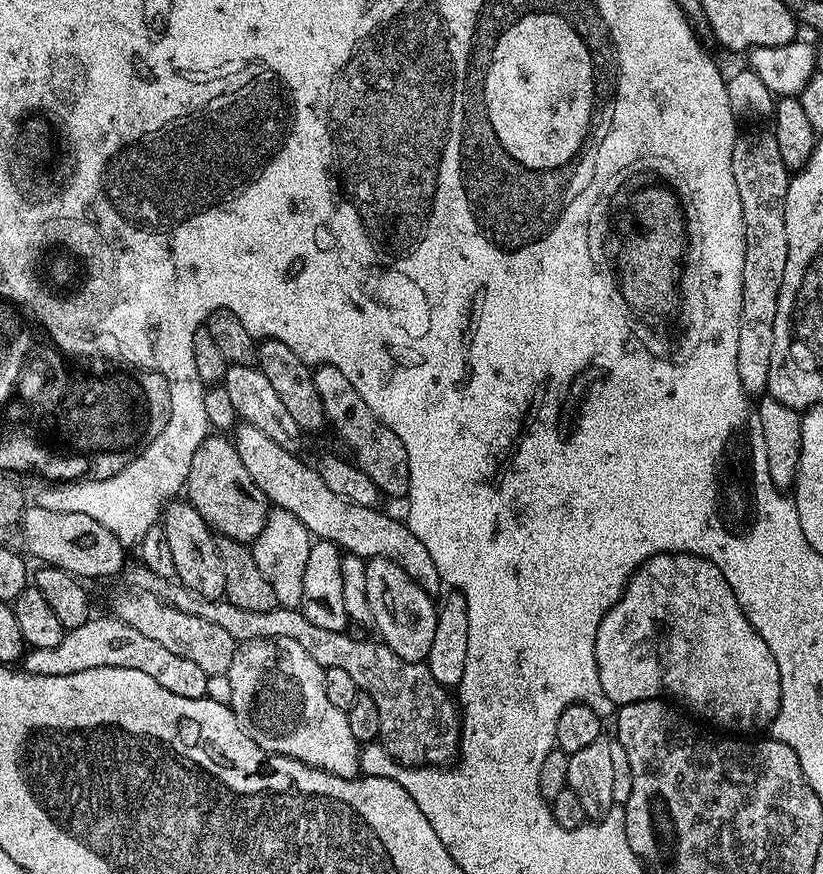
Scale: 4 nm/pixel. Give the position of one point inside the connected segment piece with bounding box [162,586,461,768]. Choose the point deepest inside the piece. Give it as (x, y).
(420, 721)

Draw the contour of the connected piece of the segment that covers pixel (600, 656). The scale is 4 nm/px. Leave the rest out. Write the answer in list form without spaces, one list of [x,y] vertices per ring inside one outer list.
[[[660,552],[632,573],[620,600],[598,626],[594,654],[602,690],[616,706],[639,700],[681,700],[697,708],[710,723],[737,728],[740,734],[767,729],[780,709],[778,662],[774,662],[770,646],[746,618],[722,570],[691,552]]]

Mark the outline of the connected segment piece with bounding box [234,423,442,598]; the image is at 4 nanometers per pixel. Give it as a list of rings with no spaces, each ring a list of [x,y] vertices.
[[[241,423],[235,429],[234,443],[238,450],[238,458],[242,458],[242,466],[246,466],[246,471],[249,472],[250,478],[254,478],[258,490],[262,490],[262,494],[275,507],[285,508],[287,512],[294,514],[294,518],[298,518],[298,522],[302,522],[302,526],[306,526],[313,537],[339,544],[345,553],[353,556],[386,558],[390,562],[402,566],[406,570],[406,574],[410,574],[410,578],[414,578],[414,582],[418,582],[418,586],[422,586],[422,590],[426,590],[429,596],[439,597],[442,581],[438,574],[438,566],[434,566],[434,558],[430,558],[426,546],[422,546],[422,542],[418,542],[418,538],[409,530],[403,519],[395,520],[394,517],[380,512],[379,507],[367,508],[338,498],[338,494],[334,494],[334,490],[330,490],[330,486],[326,486],[326,482],[322,482],[319,471],[313,465],[311,468],[310,465],[303,464],[299,460],[301,458],[299,455],[287,452],[282,446],[278,446],[278,442],[274,442],[274,438],[266,438],[266,434],[262,434],[262,430],[258,430],[254,426]]]

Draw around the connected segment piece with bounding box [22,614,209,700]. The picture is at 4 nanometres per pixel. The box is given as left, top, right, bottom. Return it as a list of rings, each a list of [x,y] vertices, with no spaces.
[[[112,614],[98,616],[89,618],[82,626],[67,629],[62,642],[58,642],[58,646],[31,649],[23,657],[23,671],[43,676],[65,676],[66,674],[78,674],[78,670],[90,670],[91,668],[142,670],[142,674],[150,674],[150,678],[154,678],[158,686],[174,694],[182,694],[182,698],[202,700],[207,697],[209,675],[204,673],[196,662],[180,654],[174,654],[171,650],[166,650],[161,643],[154,642],[141,631],[134,629],[133,626],[117,619]]]

